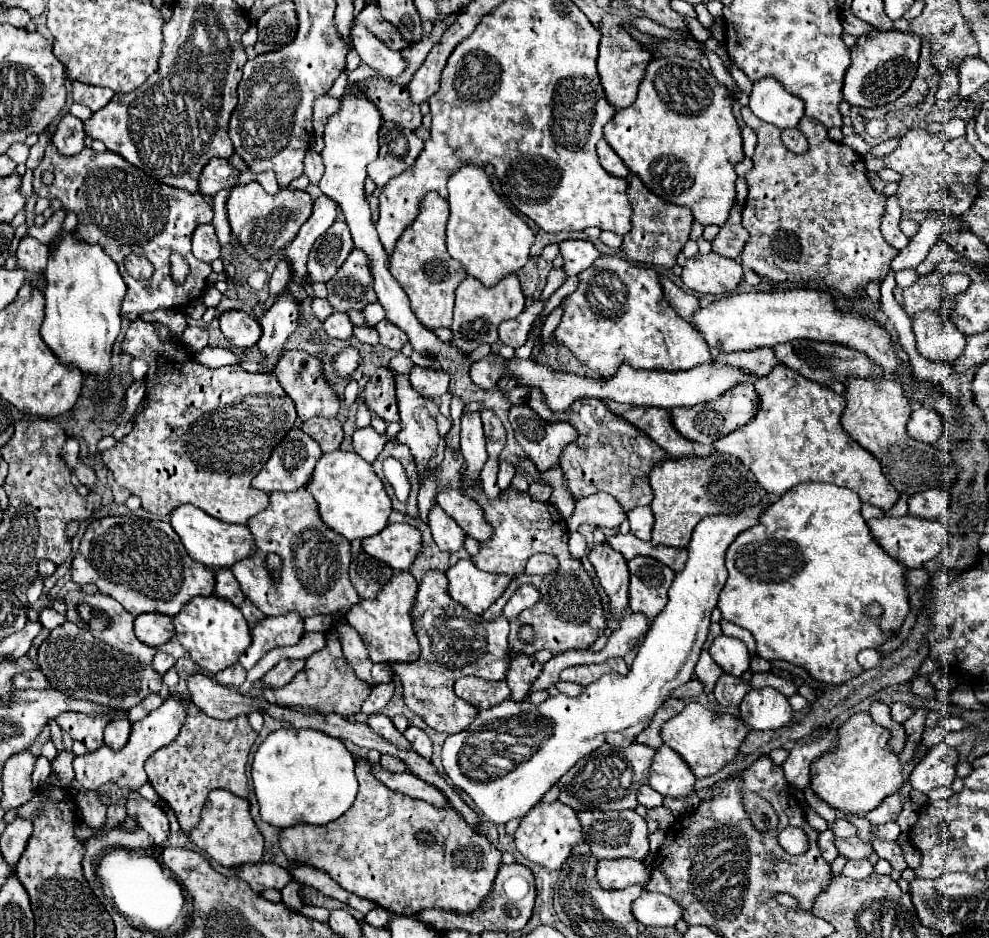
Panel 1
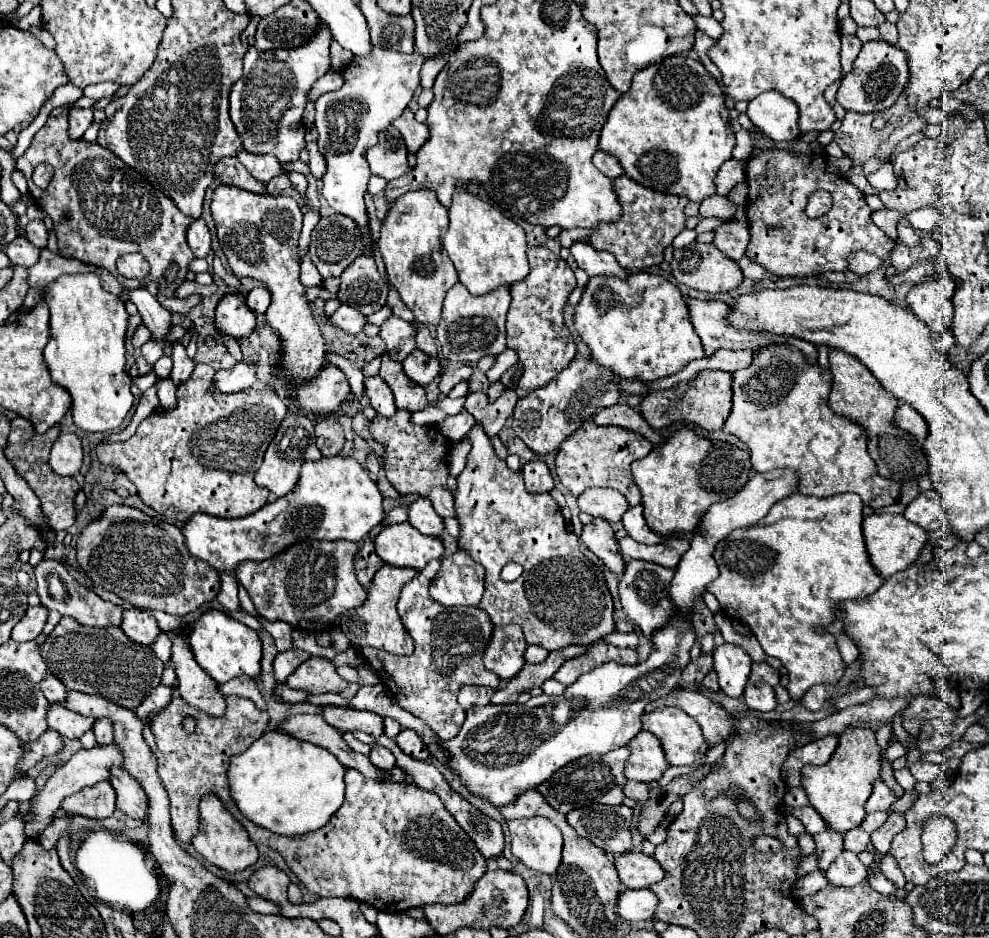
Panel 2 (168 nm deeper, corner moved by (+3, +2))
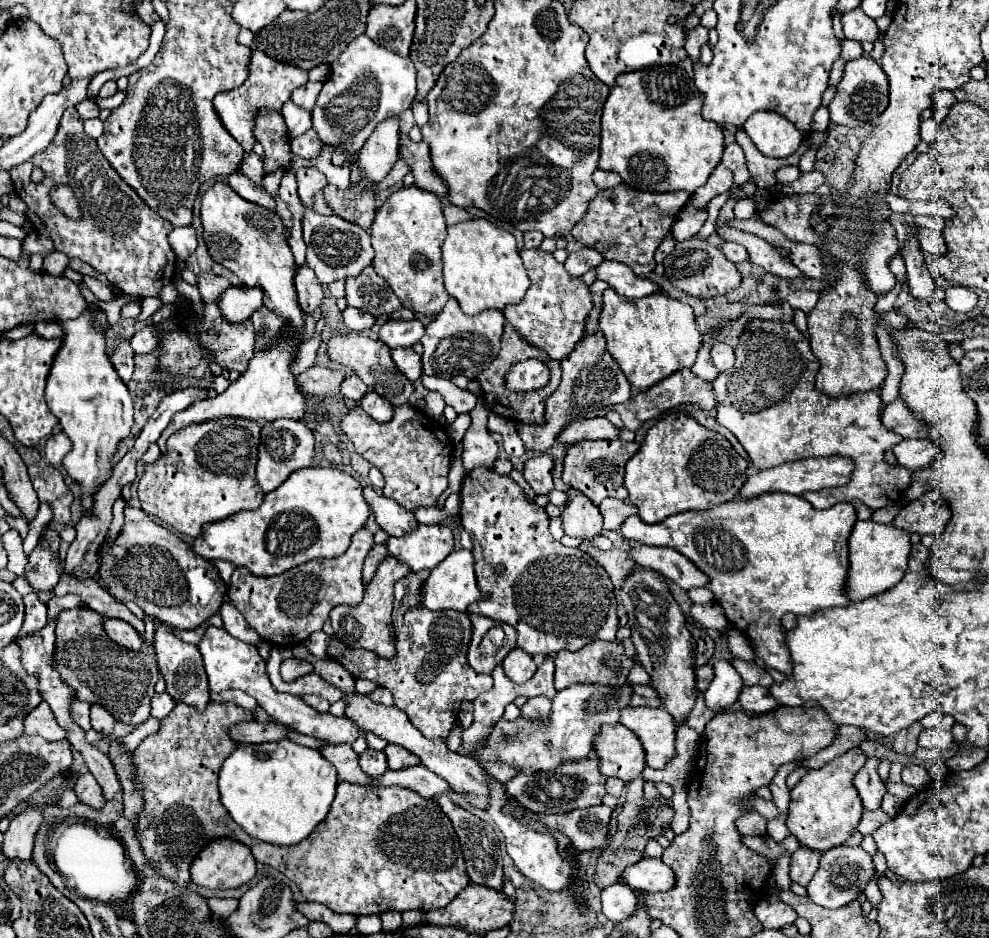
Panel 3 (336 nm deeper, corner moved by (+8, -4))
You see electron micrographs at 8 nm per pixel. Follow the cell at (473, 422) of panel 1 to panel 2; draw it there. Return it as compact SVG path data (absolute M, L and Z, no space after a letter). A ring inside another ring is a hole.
M475 425L467 437L473 441L473 449L467 457L463 473L457 477L455 511L461 527L459 547L465 549L471 555L471 559L485 567L485 593L479 607L487 611L493 625L519 625L525 631L525 641L529 645L541 645L547 651L555 651L569 645L587 647L595 639L613 633L615 605L607 589L605 575L581 553L579 539L575 537L575 533L567 531L559 505L549 493L533 495L525 491L523 473L511 471L507 463L495 455L491 439L483 431L483 427ZM509 561L523 565L523 575L513 583L505 583L501 579L501 569Z

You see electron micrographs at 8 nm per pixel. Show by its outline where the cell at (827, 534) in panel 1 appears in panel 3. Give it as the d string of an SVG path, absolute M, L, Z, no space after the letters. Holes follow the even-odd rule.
M768 493L768 495L756 497L754 501L730 501L726 505L718 505L718 507L706 509L702 513L678 513L674 517L668 517L666 521L660 521L658 525L646 525L646 523L642 523L642 519L638 515L634 515L634 517L628 517L622 523L620 533L628 541L640 541L644 545L654 545L654 547L672 547L672 549L680 551L684 557L688 557L708 577L706 589L710 589L714 593L714 601L724 609L726 619L752 641L754 651L756 651L756 657L760 657L768 667L772 667L772 669L776 669L776 671L780 671L784 675L790 675L792 669L794 669L794 665L792 665L790 649L786 645L786 629L782 627L782 617L786 613L794 613L798 617L802 617L802 615L814 615L818 609L828 609L828 607L838 607L838 605L840 607L846 607L846 605L852 603L852 599L846 593L846 579L848 579L848 537L852 533L854 523L856 523L856 509L850 503L838 503L834 507L830 507L830 509L814 509L806 499L802 499L798 495Z

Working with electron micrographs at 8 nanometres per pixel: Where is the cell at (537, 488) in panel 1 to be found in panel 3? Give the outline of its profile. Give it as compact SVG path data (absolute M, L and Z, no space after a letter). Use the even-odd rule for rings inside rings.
M550 455L528 459L524 463L522 473L524 473L526 483L532 487L532 491L536 495L548 495L554 489L554 485L552 485L552 457Z

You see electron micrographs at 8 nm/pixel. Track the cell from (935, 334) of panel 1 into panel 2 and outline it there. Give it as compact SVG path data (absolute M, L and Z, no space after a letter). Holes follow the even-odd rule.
M927 275L913 285L905 301L907 301L907 307L933 331L945 331L951 327L951 319L953 319L953 303L951 303L953 293L955 293L955 281L951 275Z

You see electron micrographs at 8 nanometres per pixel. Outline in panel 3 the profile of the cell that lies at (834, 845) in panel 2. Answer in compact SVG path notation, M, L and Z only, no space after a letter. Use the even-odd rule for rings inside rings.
M800 847L792 853L792 865L790 865L790 879L800 885L808 885L814 873L818 871L822 851L814 851L808 847Z

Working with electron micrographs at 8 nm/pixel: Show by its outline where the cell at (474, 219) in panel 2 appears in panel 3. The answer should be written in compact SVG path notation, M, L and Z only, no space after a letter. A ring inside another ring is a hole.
M468 219L450 225L446 241L442 243L442 263L446 291L468 315L478 315L484 309L504 309L508 303L518 303L530 285L514 235L486 219Z

